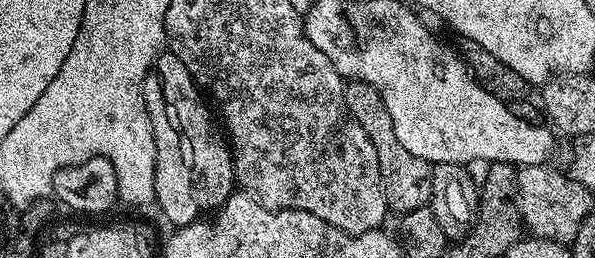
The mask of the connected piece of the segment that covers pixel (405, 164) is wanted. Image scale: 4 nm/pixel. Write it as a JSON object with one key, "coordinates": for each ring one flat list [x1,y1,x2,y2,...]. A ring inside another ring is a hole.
{"coordinates":[[349,80,344,85,344,101,346,110,350,110,358,126,366,130,366,138,374,142,374,154,378,154,380,181,389,213,403,214,425,207,432,197,431,167,422,158,414,158,414,154,410,154,410,150,398,142,394,134,394,122,390,122,390,114,386,114,386,102,382,102,382,94,378,94,378,90,366,82]]}

